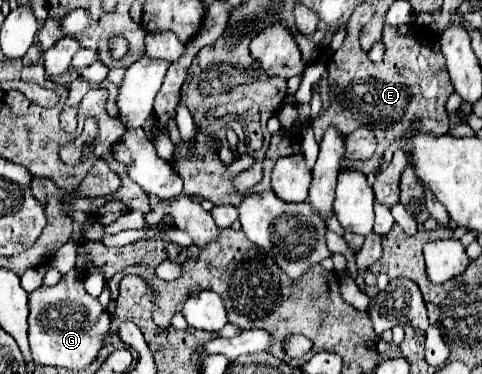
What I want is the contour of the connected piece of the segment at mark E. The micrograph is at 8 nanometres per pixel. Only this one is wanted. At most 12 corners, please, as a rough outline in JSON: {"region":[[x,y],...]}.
{"region":[[386,25],[372,63],[348,27],[328,61],[332,105],[382,151],[448,133],[454,87],[438,35]]}

